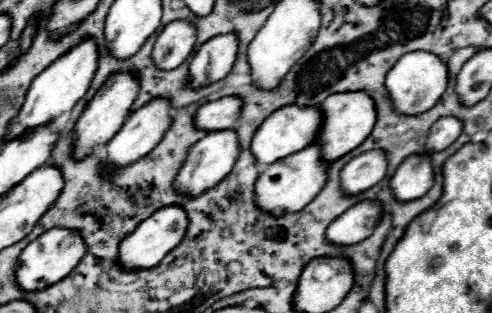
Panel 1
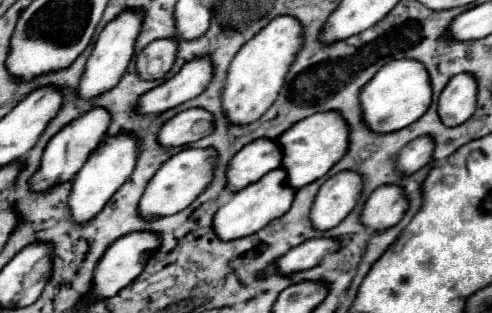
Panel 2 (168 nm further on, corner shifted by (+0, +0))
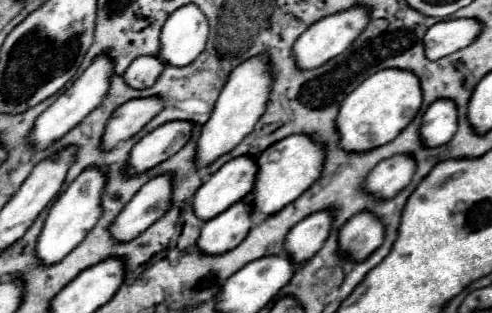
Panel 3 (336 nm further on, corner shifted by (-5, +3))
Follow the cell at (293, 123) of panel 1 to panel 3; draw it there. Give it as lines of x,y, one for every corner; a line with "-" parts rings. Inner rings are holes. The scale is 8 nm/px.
253,156
231,158
197,190
193,198
195,214
209,220
249,196
249,188
253,188

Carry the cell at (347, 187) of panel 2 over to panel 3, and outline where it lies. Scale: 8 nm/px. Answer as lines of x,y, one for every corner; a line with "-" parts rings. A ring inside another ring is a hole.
313,212
313,216
307,216
291,228
291,232
285,238
285,246
295,264
309,260
323,246
323,242
329,236
331,222
333,212

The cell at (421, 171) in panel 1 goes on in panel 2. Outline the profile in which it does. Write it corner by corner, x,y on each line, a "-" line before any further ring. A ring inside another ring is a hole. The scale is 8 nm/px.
396,185
378,187
366,199
362,213
360,213
360,223
364,227
368,227
372,233
386,231
402,219
406,205
408,203
406,203
404,195
400,195
400,187
396,187

